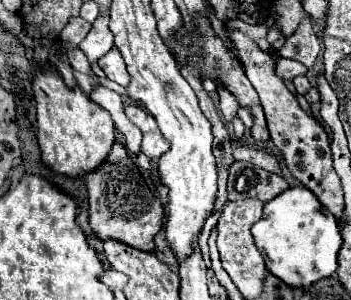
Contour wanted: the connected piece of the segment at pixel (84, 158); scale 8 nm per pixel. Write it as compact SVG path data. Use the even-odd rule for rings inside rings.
M33 66L33 74L35 74L33 100L35 100L35 110L37 110L37 142L41 148L43 164L47 164L51 170L55 170L57 174L63 174L67 178L77 178L77 176L85 176L89 172L95 172L107 160L111 146L115 144L115 126L113 126L109 112L105 112L103 108L93 104L89 100L89 96L81 92L81 88L69 90L57 70L47 68L47 66L37 70Z

